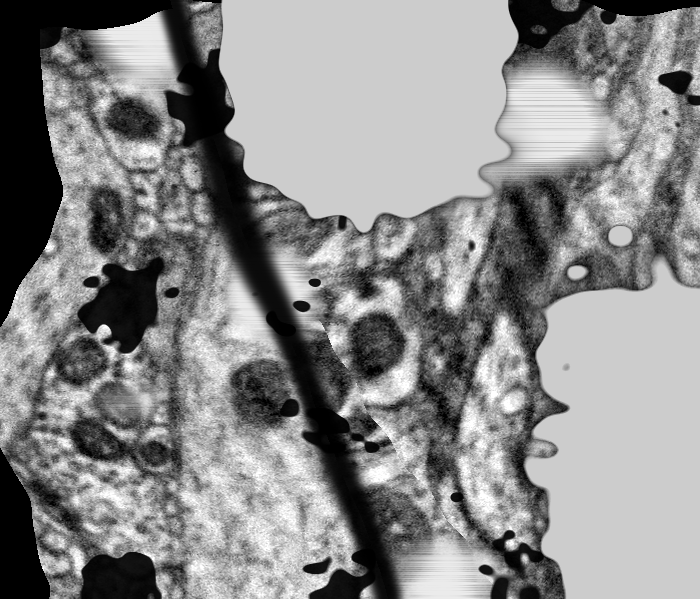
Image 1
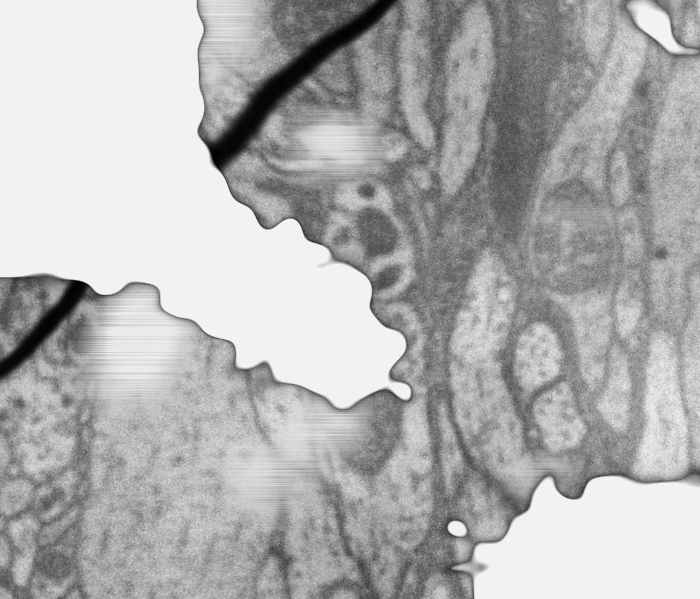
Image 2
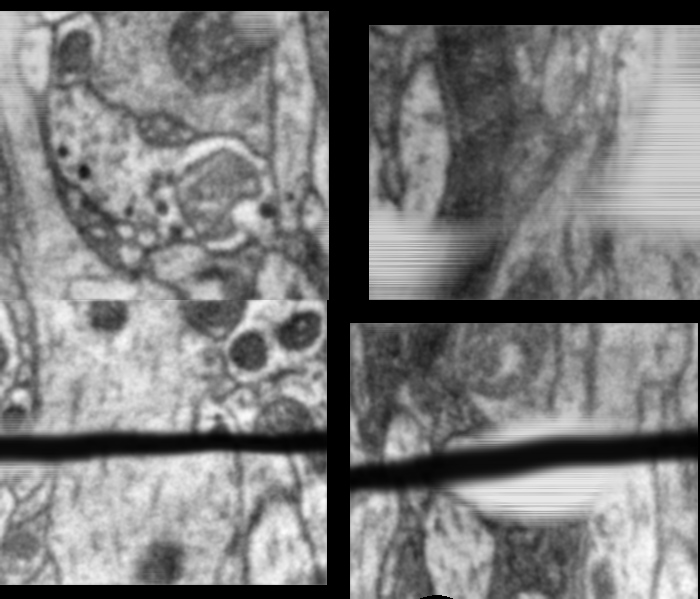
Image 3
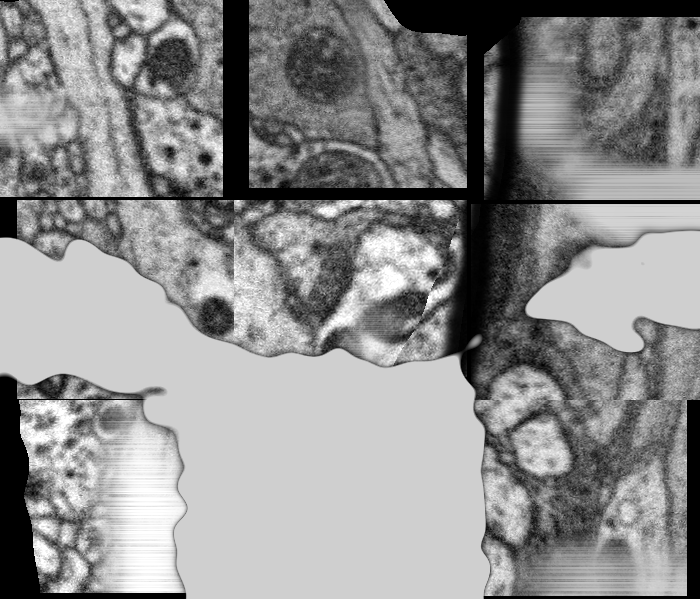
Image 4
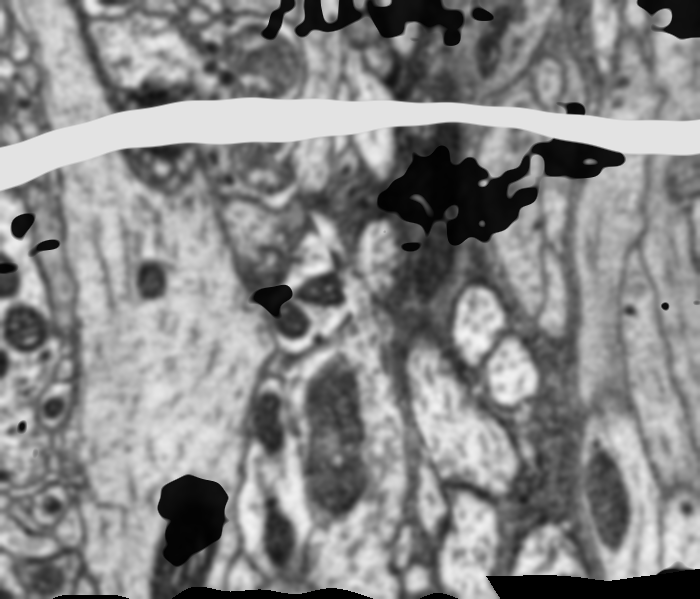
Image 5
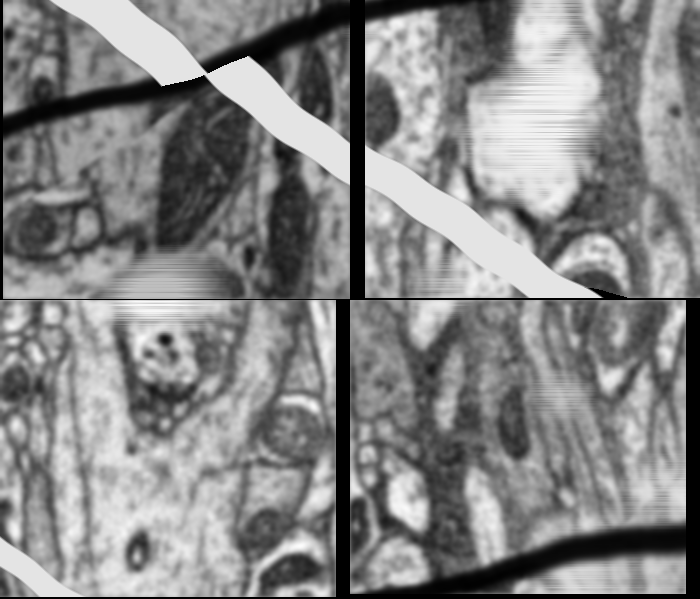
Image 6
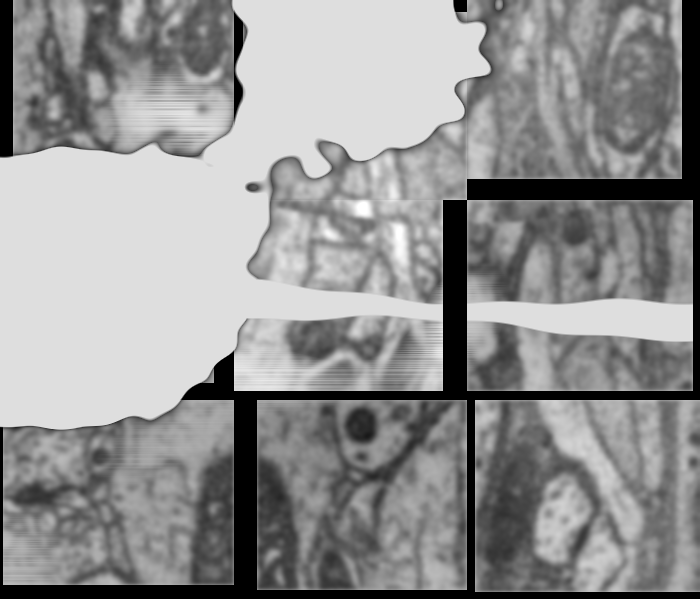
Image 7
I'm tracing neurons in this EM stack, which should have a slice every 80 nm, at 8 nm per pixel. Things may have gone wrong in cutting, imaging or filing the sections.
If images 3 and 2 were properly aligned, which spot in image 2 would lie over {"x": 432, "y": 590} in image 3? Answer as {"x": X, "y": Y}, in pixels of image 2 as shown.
{"x": 459, "y": 598}

